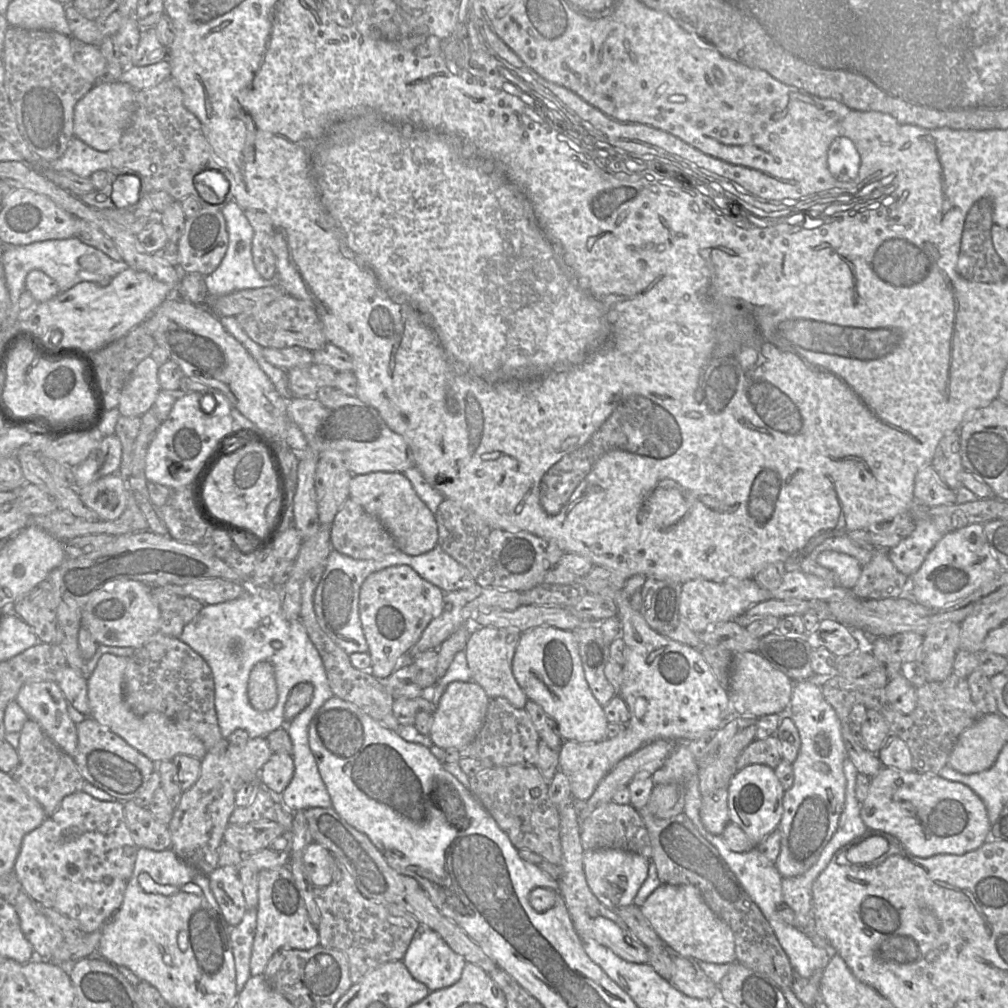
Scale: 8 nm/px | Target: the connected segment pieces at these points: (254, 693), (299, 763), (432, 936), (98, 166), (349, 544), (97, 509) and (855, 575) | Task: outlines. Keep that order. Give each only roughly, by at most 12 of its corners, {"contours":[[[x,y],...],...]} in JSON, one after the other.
{"contours":[[[258,662],[248,680],[248,697],[258,711],[278,702],[274,670]],[[291,729],[293,777],[277,802],[292,811],[332,808],[314,756],[296,745]],[[423,926],[402,962],[430,991],[459,981],[467,963]],[[73,137],[65,153],[49,162],[54,171],[90,178],[112,167],[99,152]],[[351,498],[330,526],[333,550],[380,560],[398,549]],[[115,473],[78,489],[101,520],[125,511],[130,491]],[[825,550],[816,562],[837,584],[852,589],[862,566],[850,555]]]}

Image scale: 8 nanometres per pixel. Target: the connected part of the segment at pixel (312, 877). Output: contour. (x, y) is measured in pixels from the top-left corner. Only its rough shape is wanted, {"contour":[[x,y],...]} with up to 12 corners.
{"contour":[[310,843],[303,851],[306,881],[329,886],[334,857]]}

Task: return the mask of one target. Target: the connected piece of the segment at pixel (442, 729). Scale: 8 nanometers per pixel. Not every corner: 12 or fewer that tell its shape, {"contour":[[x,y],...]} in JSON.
{"contour":[[476,682],[449,683],[429,737],[461,750],[481,730],[490,697]]}

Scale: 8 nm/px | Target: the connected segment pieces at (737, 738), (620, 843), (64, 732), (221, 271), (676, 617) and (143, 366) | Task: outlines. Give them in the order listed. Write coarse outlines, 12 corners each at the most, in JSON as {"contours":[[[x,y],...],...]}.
{"contours":[[[738,715],[689,745],[702,797],[728,786],[756,739],[758,718]],[[630,804],[598,806],[580,826],[585,851],[651,857],[645,823]],[[55,681],[31,682],[15,701],[74,757],[77,724]],[[235,201],[221,209],[229,246],[204,276],[208,294],[279,284],[266,280],[252,257],[254,229]],[[647,577],[640,614],[667,635],[680,624],[681,583]],[[142,360],[122,389],[117,409],[141,417],[161,391],[159,365]]]}

